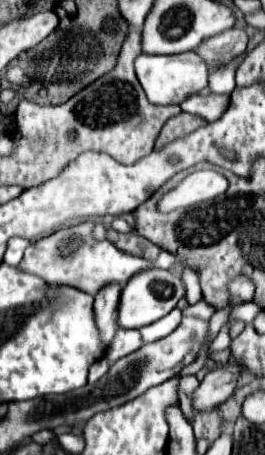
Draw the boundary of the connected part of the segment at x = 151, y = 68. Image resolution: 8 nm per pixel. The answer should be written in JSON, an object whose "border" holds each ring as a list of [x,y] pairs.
{"border":[[[179,53],[179,55],[139,55],[135,61],[137,79],[147,95],[147,99],[155,105],[179,105],[189,95],[199,93],[207,87],[207,63],[197,57],[197,53]]]}

